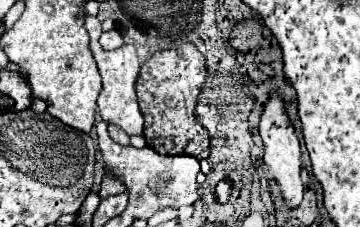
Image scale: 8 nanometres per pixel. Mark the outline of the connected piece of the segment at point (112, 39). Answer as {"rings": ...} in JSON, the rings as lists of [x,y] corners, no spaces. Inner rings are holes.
{"rings":[[[111,30],[111,32],[103,32],[99,42],[101,42],[103,50],[115,50],[115,48],[119,48],[123,44],[123,38],[121,38],[121,34],[117,30]]]}

